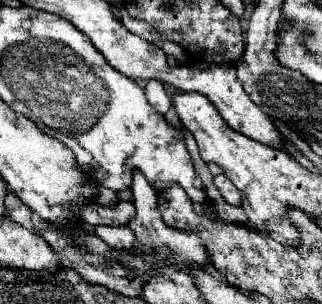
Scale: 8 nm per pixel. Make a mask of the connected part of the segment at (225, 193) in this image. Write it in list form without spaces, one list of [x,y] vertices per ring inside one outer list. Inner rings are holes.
[[[224,174],[214,176],[214,184],[216,184],[216,188],[218,188],[220,194],[222,194],[222,198],[224,198],[228,204],[240,206],[240,192],[238,192],[238,188],[236,188]]]

